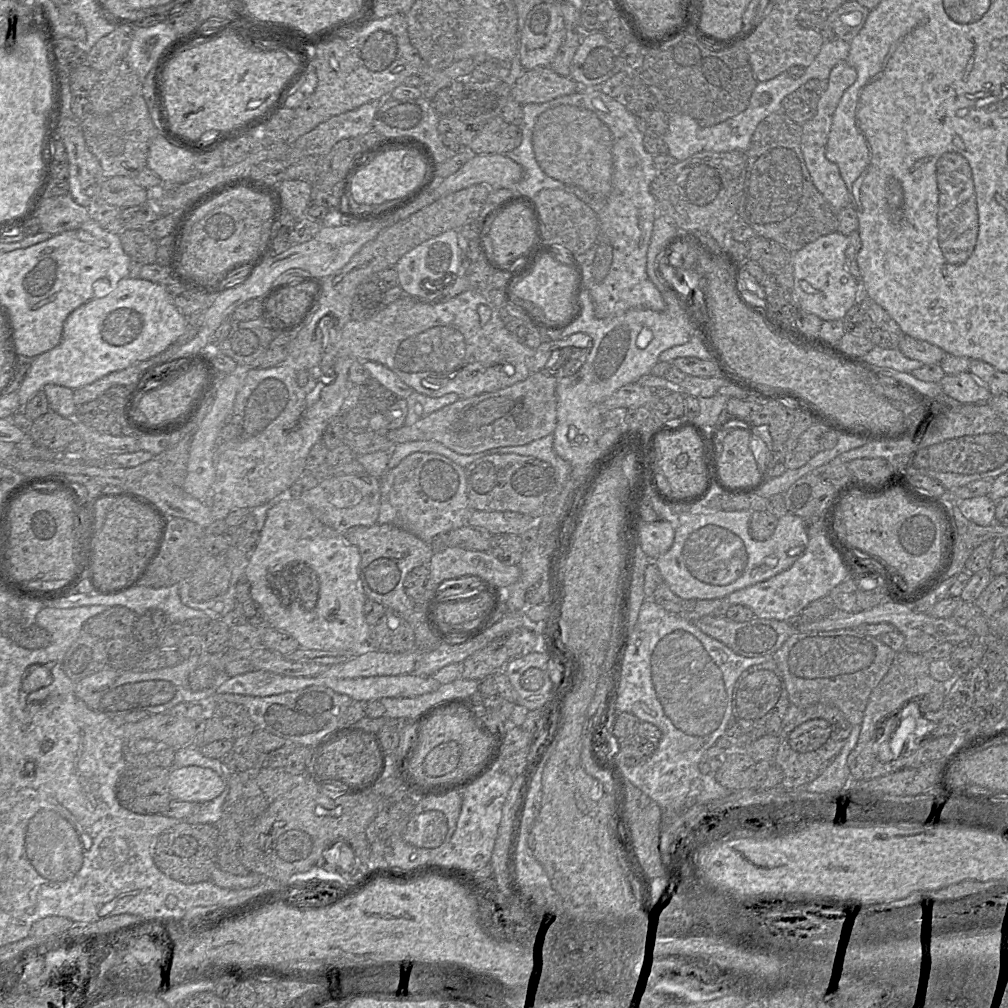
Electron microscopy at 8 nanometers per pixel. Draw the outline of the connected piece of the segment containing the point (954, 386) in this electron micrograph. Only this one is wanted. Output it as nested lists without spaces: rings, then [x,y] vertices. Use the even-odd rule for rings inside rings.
[[[969,372],[945,375],[939,382],[949,397],[966,403],[985,403],[991,397],[989,390]]]

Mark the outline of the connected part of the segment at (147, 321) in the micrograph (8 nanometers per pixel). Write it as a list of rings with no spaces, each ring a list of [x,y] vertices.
[[[125,277],[106,297],[93,299],[69,314],[63,325],[60,343],[32,359],[19,389],[22,410],[29,399],[47,384],[56,384],[76,390],[102,377],[123,370],[136,362],[146,361],[167,350],[185,332],[187,318],[175,306],[164,286],[141,278]]]

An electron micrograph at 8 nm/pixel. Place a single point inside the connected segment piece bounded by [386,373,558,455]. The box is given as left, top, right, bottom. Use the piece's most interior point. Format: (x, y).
(517, 415)

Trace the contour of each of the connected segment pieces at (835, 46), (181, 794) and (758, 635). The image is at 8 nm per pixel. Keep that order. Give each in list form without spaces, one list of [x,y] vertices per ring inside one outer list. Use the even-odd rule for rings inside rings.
[[[836,38],[833,41],[824,41],[813,62],[805,68],[807,81],[810,79],[828,80],[832,68],[847,61],[850,52],[850,43]]]
[[[200,766],[171,768],[169,791],[174,800],[207,803],[226,788],[226,780],[215,771]]]
[[[703,616],[691,620],[702,632],[722,642],[736,654],[743,657],[763,657],[773,655],[782,644],[795,632],[794,626],[786,621],[753,619],[744,622],[735,622],[726,616]]]

